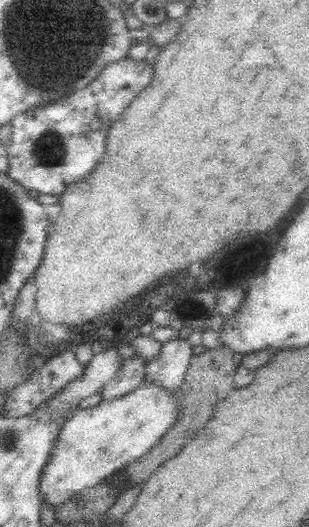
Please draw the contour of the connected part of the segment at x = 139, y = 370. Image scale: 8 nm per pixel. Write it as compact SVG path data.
M138 353L128 359L121 359L118 371L102 387L100 393L102 398L119 397L136 389L136 385L140 385L147 377L145 368L147 365L148 359Z

